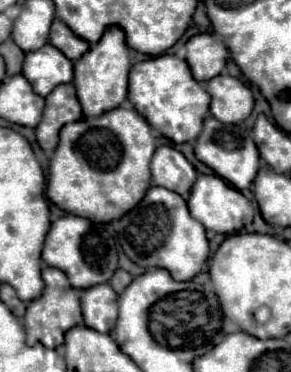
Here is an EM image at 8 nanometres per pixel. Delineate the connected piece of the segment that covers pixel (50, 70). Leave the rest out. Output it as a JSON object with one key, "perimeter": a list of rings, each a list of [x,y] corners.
{"perimeter":[[[46,43],[40,51],[26,53],[22,75],[32,83],[32,89],[38,95],[46,97],[56,85],[72,81],[72,61],[62,51]]]}

